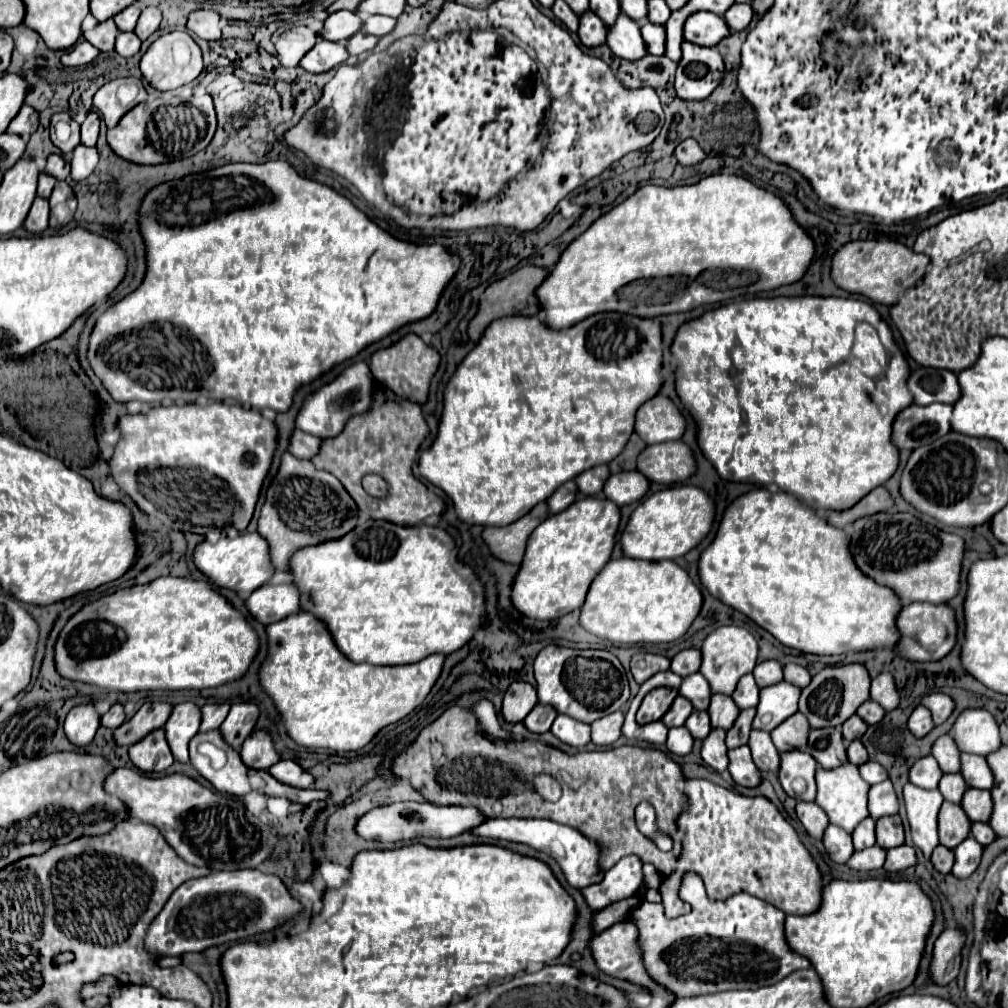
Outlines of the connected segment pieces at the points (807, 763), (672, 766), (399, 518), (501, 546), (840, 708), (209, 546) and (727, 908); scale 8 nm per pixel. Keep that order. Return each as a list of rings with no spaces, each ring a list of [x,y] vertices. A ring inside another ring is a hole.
[[[789,751],[781,755],[779,781],[793,799],[815,801],[817,761],[807,751]]]
[[[449,707],[435,723],[425,727],[417,741],[395,761],[393,767],[395,775],[407,779],[415,789],[419,789],[429,803],[435,805],[471,805],[481,809],[487,817],[541,817],[551,819],[569,827],[579,829],[583,835],[589,835],[591,839],[597,839],[605,845],[605,855],[601,857],[601,867],[613,867],[621,857],[637,855],[643,863],[653,863],[659,873],[669,877],[675,871],[675,863],[681,857],[681,837],[677,833],[677,819],[685,807],[685,793],[681,791],[683,783],[683,769],[677,761],[669,757],[669,753],[655,749],[655,747],[637,747],[637,745],[625,745],[609,751],[581,751],[581,753],[565,753],[559,747],[547,745],[543,741],[501,741],[485,735],[481,731],[481,725],[477,717],[471,711],[465,711],[461,707]],[[545,773],[559,781],[563,795],[559,801],[549,803],[537,795],[531,781],[535,775]],[[641,801],[649,801],[655,807],[657,813],[657,825],[671,837],[675,837],[673,851],[663,853],[657,849],[653,841],[649,841],[645,835],[641,835],[635,827],[635,807]]]
[[[377,387],[377,399],[373,409],[365,415],[355,415],[349,419],[345,431],[335,439],[325,439],[321,453],[313,457],[313,465],[317,469],[325,469],[333,473],[349,491],[349,495],[359,503],[359,497],[367,497],[371,503],[371,517],[385,519],[397,525],[417,525],[425,521],[429,515],[441,515],[447,509],[445,493],[439,487],[417,477],[417,485],[413,485],[413,465],[419,449],[425,445],[429,437],[429,427],[423,419],[421,407],[409,401],[401,401],[387,387]],[[367,473],[379,473],[389,483],[389,497],[371,499],[363,487],[361,479]]]
[[[539,503],[531,513],[521,517],[519,521],[505,527],[487,527],[483,531],[483,539],[491,547],[491,553],[507,563],[521,563],[521,555],[525,555],[525,543],[533,529],[539,523],[549,519],[547,503]]]
[[[859,663],[843,665],[843,667],[827,667],[813,677],[809,687],[803,689],[799,699],[799,711],[809,719],[811,729],[821,727],[839,727],[851,715],[857,713],[857,707],[869,699],[869,683],[871,677],[867,669]]]
[[[257,533],[223,537],[217,543],[203,541],[195,547],[193,561],[213,583],[225,589],[233,589],[243,597],[249,597],[255,589],[265,585],[275,573],[275,567],[271,565],[271,555],[269,555],[269,541],[261,539],[261,535]]]
[[[687,873],[681,887],[681,899],[689,901],[693,913],[687,913],[677,919],[669,919],[663,913],[661,905],[643,901],[639,909],[629,915],[629,921],[639,927],[639,945],[643,949],[643,963],[649,969],[649,975],[673,991],[677,997],[697,997],[711,995],[731,989],[759,989],[781,981],[785,975],[791,975],[797,969],[809,969],[809,961],[803,955],[797,955],[785,943],[785,913],[777,907],[749,895],[737,893],[725,901],[711,901],[705,893],[705,887],[699,875]]]

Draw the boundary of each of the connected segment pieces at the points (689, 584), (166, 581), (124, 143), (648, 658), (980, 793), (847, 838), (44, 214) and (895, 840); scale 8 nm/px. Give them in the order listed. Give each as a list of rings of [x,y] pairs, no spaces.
[[[621,557],[609,561],[591,583],[581,625],[613,643],[669,643],[687,633],[701,607],[701,589],[677,563]]]
[[[159,577],[151,585],[133,585],[85,605],[83,611],[67,621],[67,627],[57,641],[55,661],[57,671],[67,679],[131,693],[143,689],[219,687],[243,677],[257,651],[259,635],[247,617],[207,581]]]
[[[207,93],[191,95],[189,99],[183,97],[157,97],[153,101],[141,103],[141,107],[133,107],[117,127],[107,131],[109,147],[129,159],[133,163],[145,165],[159,165],[169,161],[187,159],[199,151],[203,151],[215,135],[217,119],[213,109],[213,99]]]
[[[637,653],[631,657],[631,673],[635,677],[635,681],[641,685],[645,683],[649,677],[653,677],[659,671],[669,669],[669,659],[661,657],[661,655],[653,655],[653,653]]]
[[[969,789],[961,801],[965,813],[971,821],[989,821],[989,815],[993,813],[993,799],[991,791],[983,789]]]
[[[835,825],[827,827],[823,841],[825,841],[825,847],[835,863],[847,863],[855,851],[851,833],[841,831],[841,827],[835,827]]]
[[[35,197],[33,207],[25,219],[25,229],[29,233],[43,233],[49,225],[49,201],[43,197]]]
[[[899,815],[877,819],[877,845],[891,849],[905,843],[905,829]]]

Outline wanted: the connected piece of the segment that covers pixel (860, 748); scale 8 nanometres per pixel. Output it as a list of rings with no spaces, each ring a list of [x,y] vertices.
[[[859,739],[849,745],[847,757],[849,757],[849,763],[855,763],[855,765],[861,765],[861,763],[869,761],[869,753],[865,751],[865,745]]]

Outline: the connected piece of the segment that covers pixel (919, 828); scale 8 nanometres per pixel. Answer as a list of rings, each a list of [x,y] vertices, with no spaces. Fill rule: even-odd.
[[[907,783],[903,789],[903,799],[907,805],[907,817],[911,825],[911,837],[917,849],[923,851],[925,857],[931,857],[937,843],[937,815],[941,803],[945,801],[941,791],[921,789],[913,783]]]

